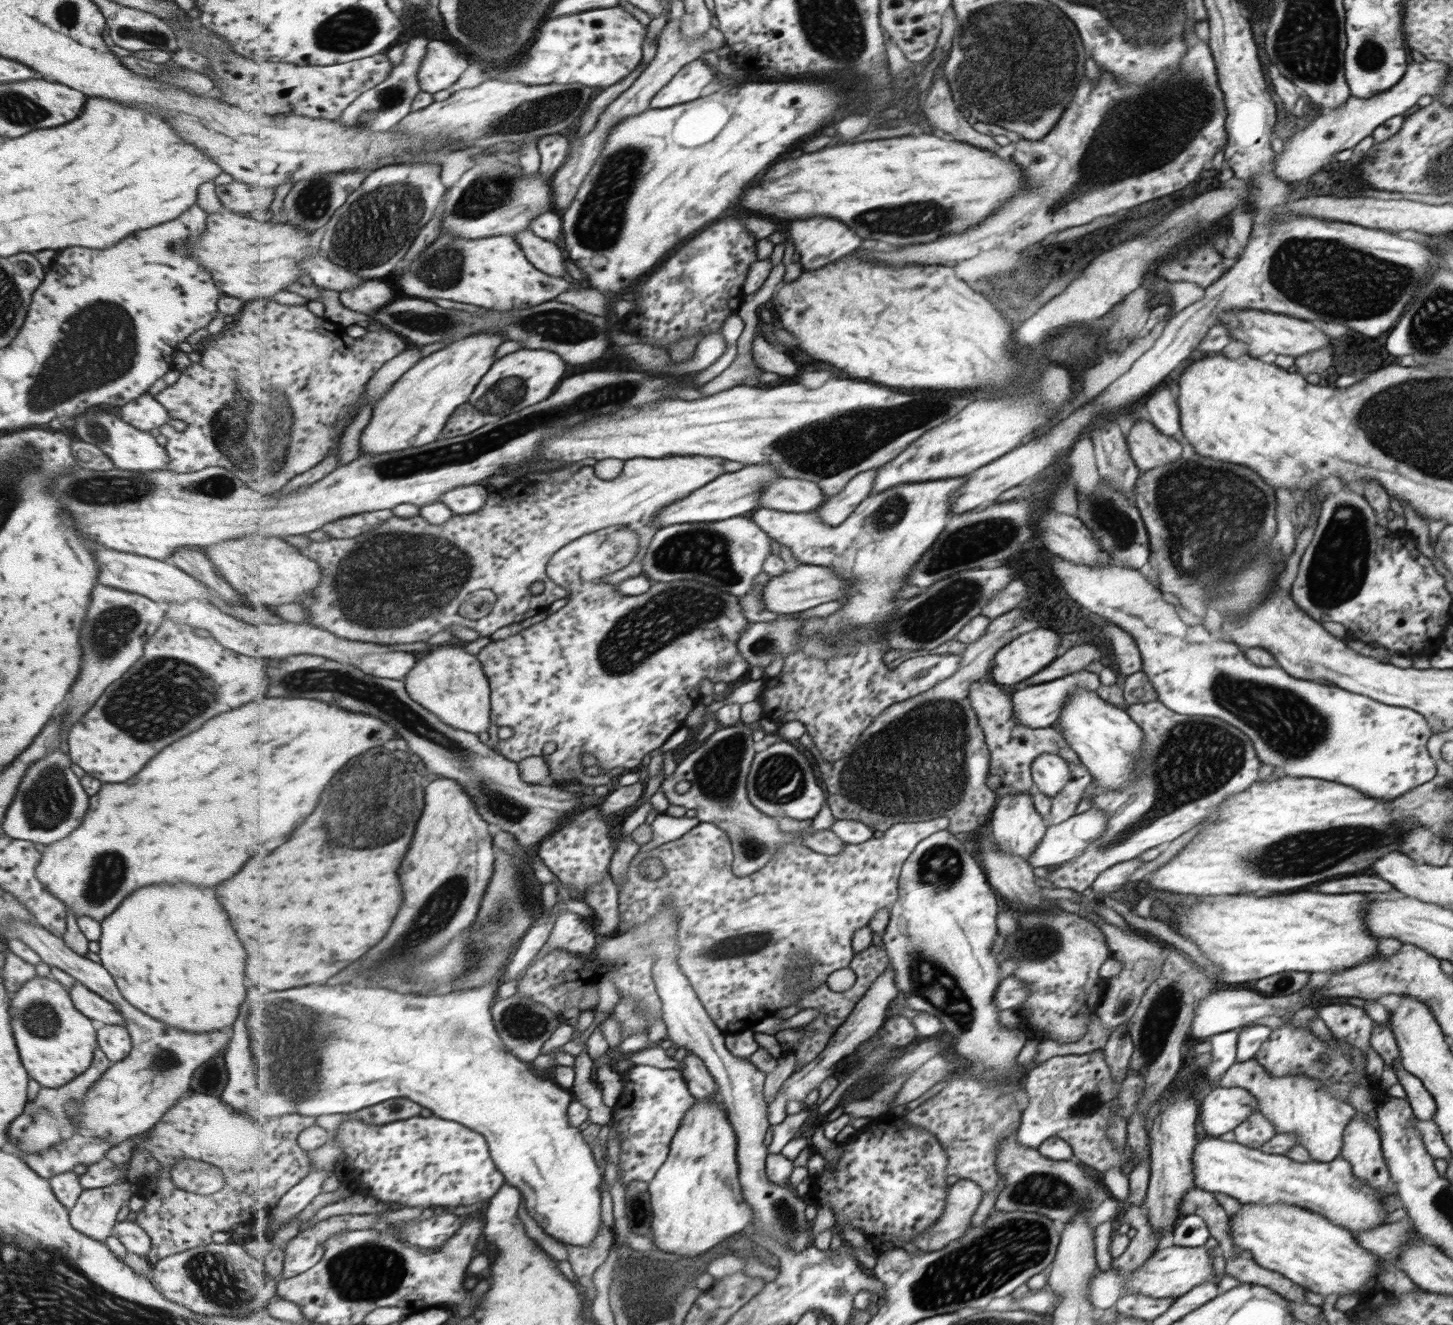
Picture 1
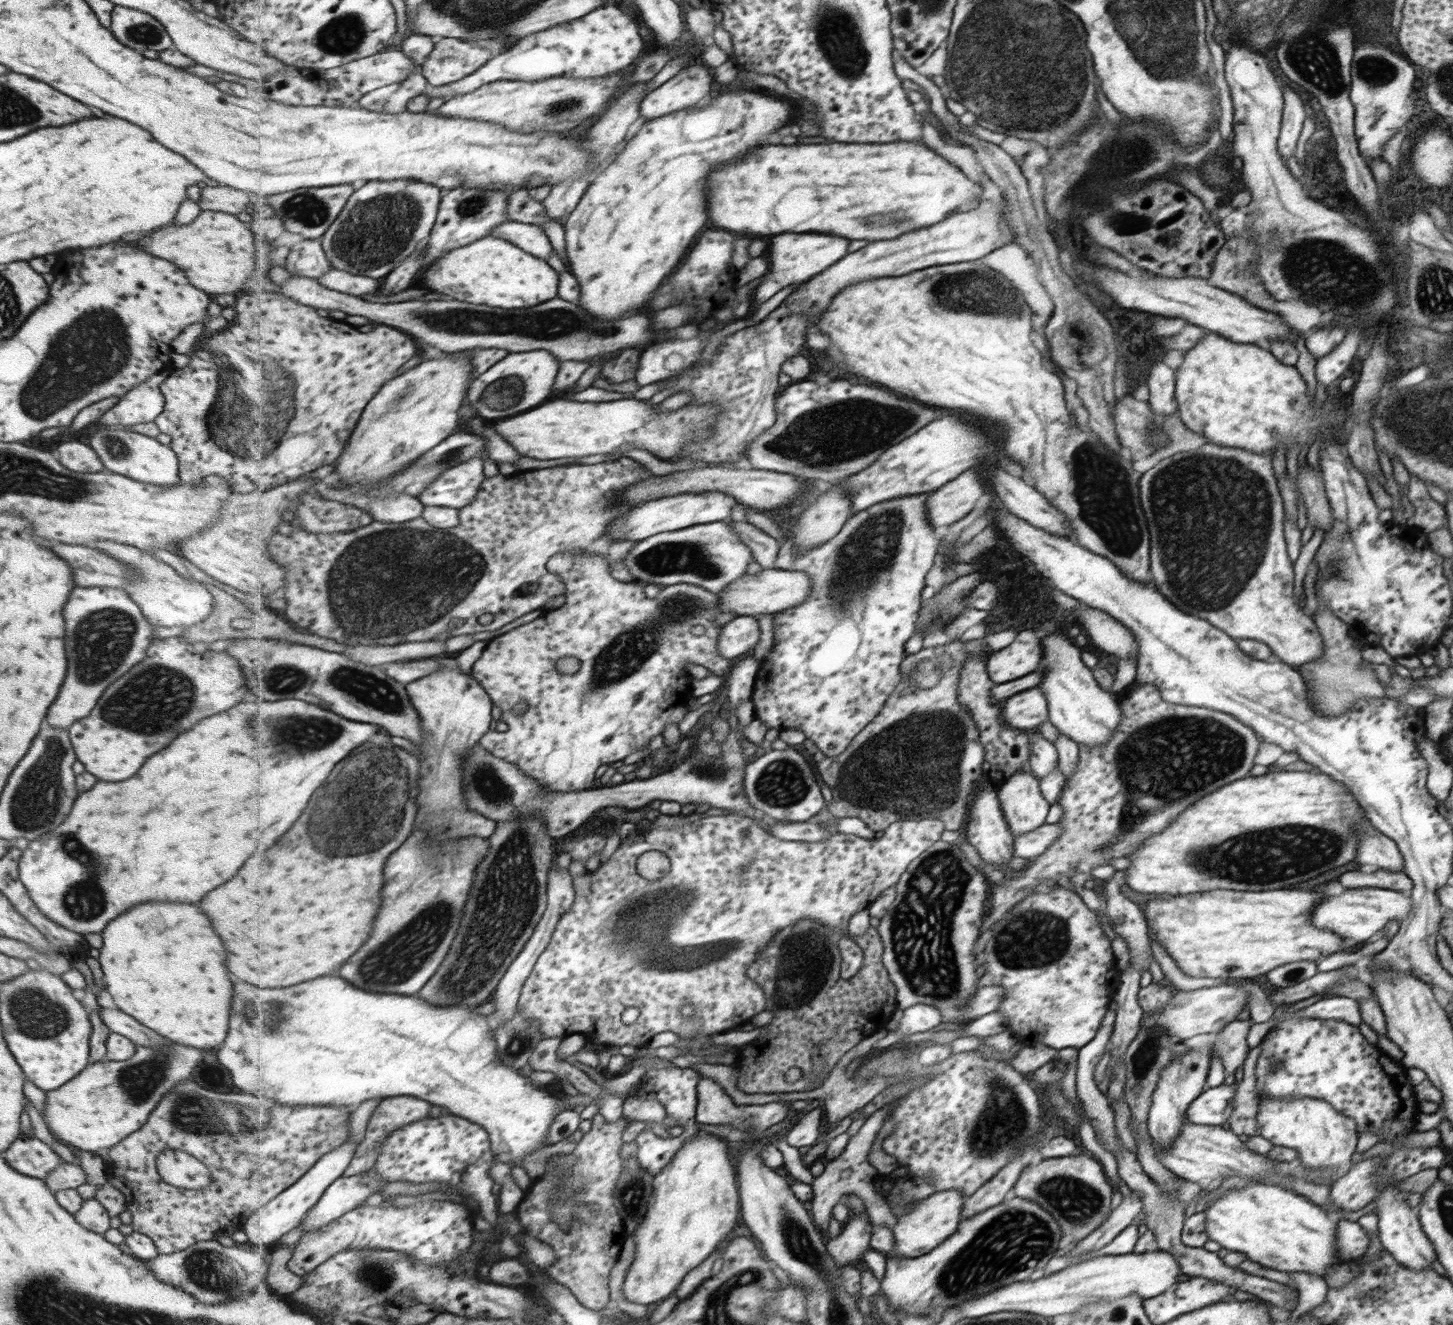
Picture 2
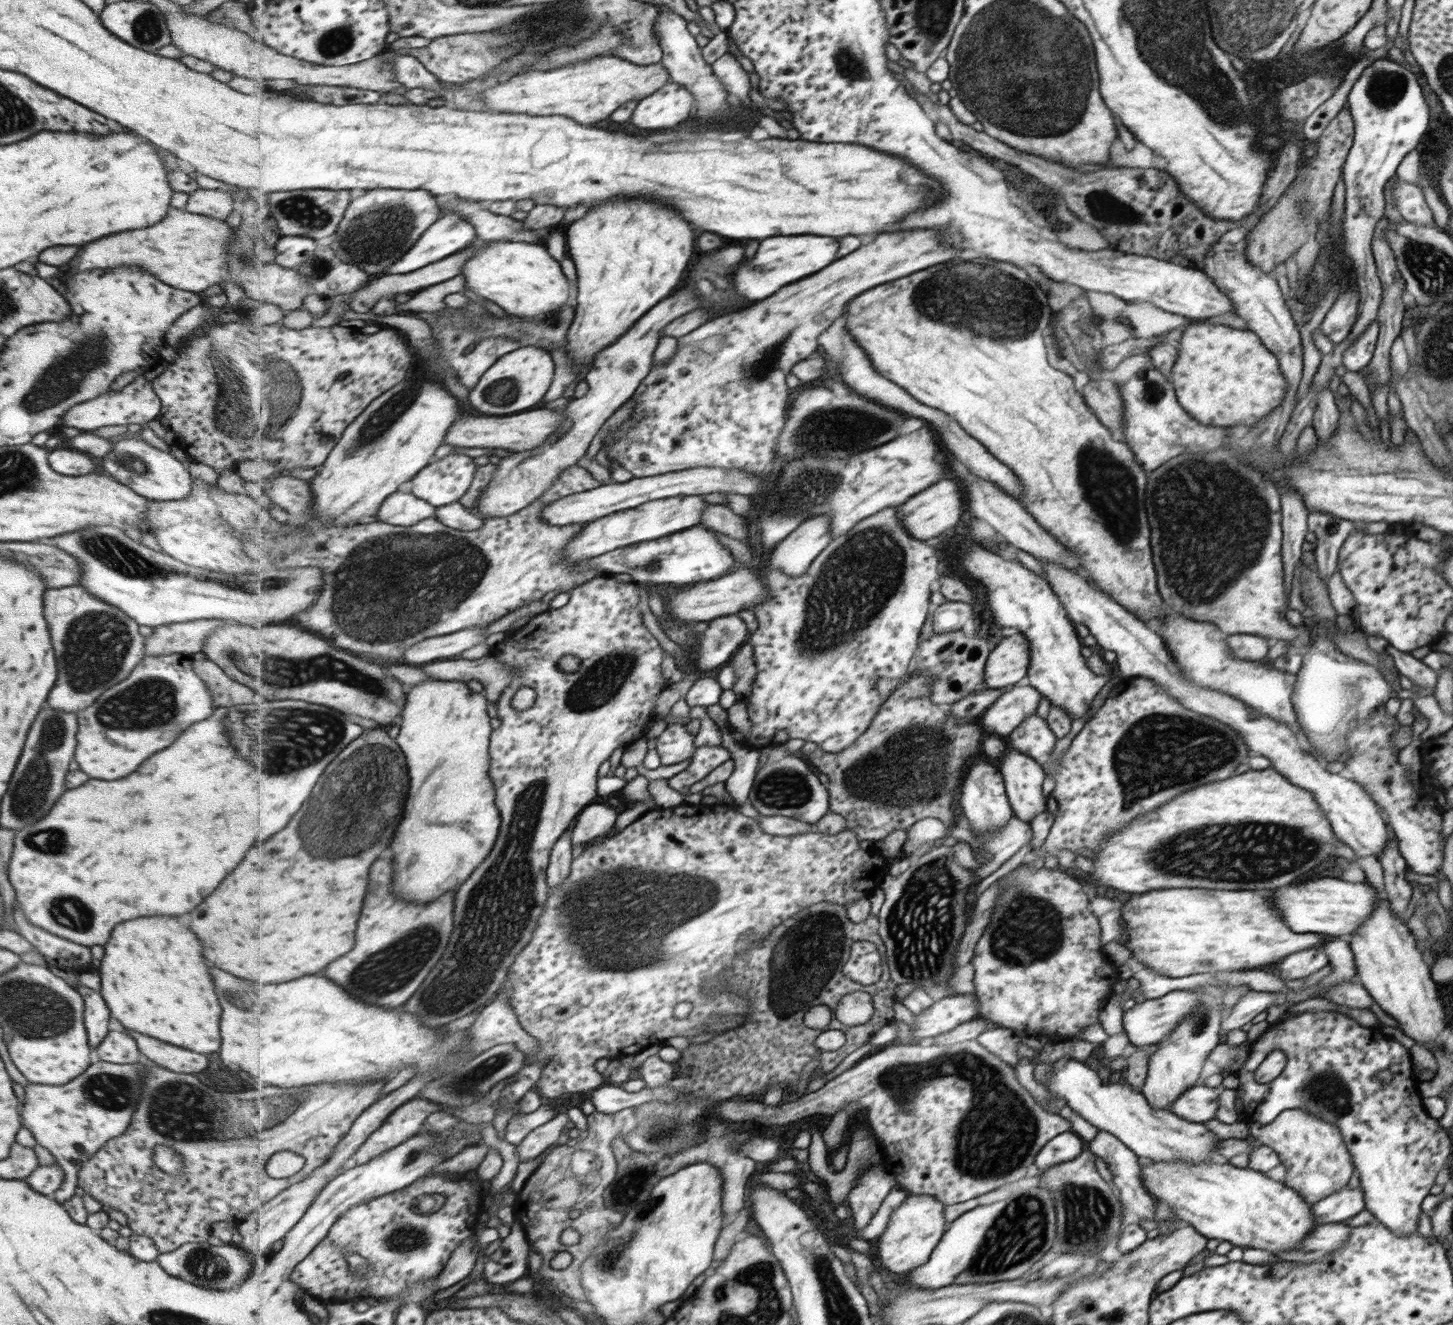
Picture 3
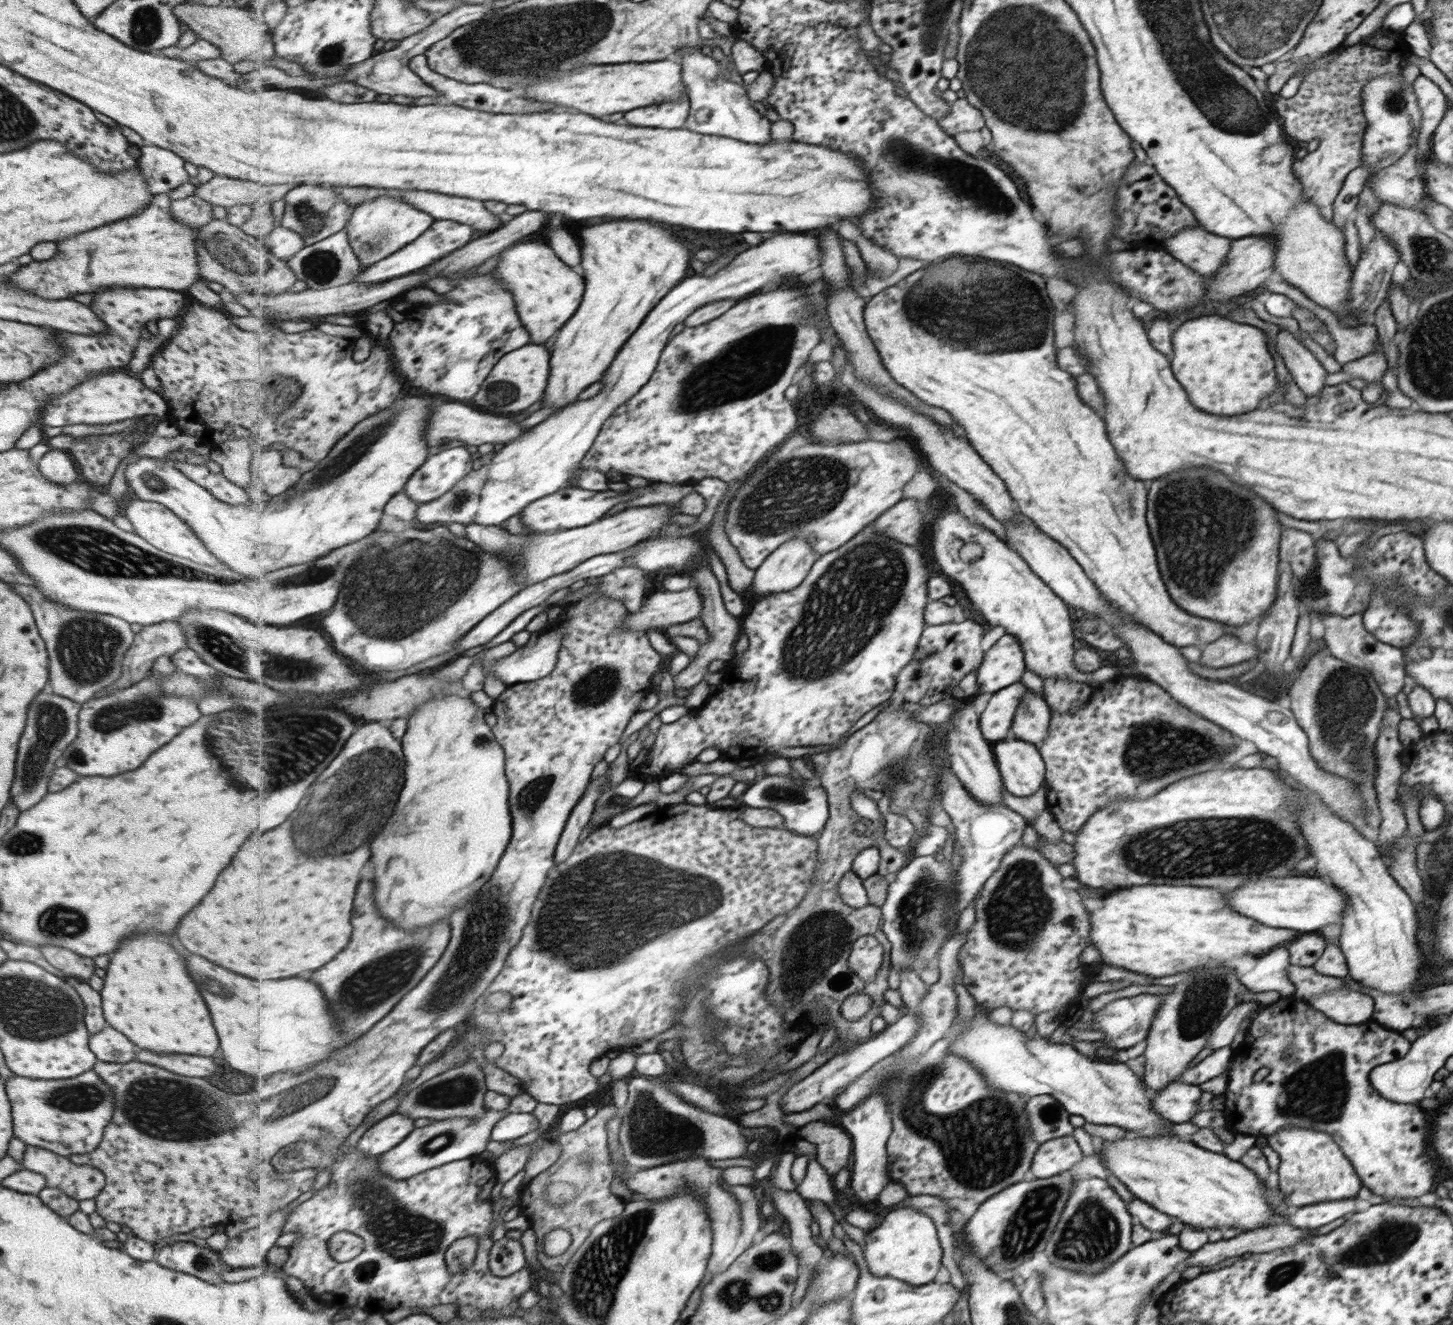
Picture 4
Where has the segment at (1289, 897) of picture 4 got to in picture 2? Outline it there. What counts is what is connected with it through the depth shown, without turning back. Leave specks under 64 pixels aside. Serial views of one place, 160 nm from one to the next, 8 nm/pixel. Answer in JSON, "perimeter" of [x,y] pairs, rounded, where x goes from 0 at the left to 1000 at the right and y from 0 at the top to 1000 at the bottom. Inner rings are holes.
{"perimeter":[[[925,670],[926,673],[922,676],[912,676],[912,679],[905,685],[905,699],[906,700],[915,701],[919,705],[922,705],[928,712],[939,711],[941,708],[945,706],[948,702],[952,702],[960,694],[964,697],[967,694],[972,686],[971,679],[968,675],[959,672],[955,670]]]}

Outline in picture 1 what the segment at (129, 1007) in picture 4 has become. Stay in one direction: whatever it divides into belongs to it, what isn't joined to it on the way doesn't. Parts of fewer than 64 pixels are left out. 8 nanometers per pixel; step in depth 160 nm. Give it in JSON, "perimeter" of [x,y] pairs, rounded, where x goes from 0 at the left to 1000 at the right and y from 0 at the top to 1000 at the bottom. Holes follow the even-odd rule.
{"perimeter":[[[108,667],[104,670],[96,670],[69,696],[67,710],[70,729],[76,736],[83,752],[95,763],[116,776],[131,780],[160,774],[164,758],[169,753],[169,718],[155,687],[148,678],[148,670],[136,670],[131,667]]]}

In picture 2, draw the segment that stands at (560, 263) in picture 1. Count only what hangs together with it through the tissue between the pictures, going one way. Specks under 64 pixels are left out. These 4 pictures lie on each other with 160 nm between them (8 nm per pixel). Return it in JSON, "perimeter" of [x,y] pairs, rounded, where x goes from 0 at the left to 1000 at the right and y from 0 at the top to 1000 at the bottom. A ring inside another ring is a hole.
{"perimeter":[[[350,166],[350,168],[347,168],[345,171],[341,171],[338,178],[343,178],[346,181],[357,184],[357,187],[360,187],[361,190],[365,190],[367,193],[371,193],[372,196],[376,196],[376,198],[381,191],[375,174],[371,170],[367,171],[367,169]]]}

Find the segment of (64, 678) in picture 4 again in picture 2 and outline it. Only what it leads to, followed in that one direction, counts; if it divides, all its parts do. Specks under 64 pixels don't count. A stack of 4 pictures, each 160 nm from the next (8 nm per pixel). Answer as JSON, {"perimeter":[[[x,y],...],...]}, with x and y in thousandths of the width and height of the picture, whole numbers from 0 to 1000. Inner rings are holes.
{"perimeter":[[[83,443],[50,444],[43,459],[43,465],[46,509],[38,527],[39,530],[32,536],[31,545],[36,549],[46,549],[52,543],[58,542],[72,519],[98,498],[106,475]]]}

